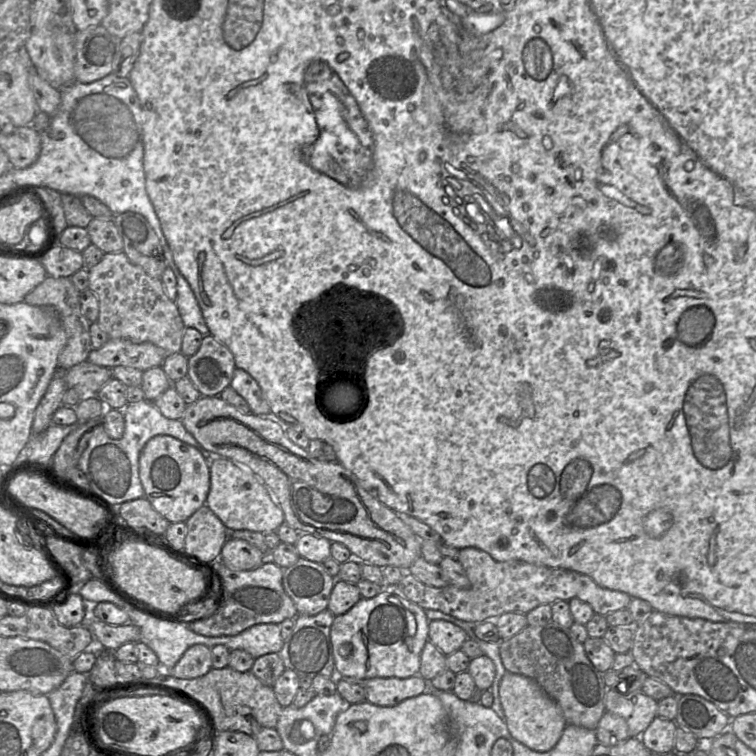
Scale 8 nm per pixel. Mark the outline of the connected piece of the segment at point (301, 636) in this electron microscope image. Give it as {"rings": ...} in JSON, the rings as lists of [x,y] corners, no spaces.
{"rings":[[[324,610],[316,615],[297,615],[292,634],[284,642],[278,653],[286,669],[293,670],[299,677],[310,678],[316,675],[324,675],[336,678],[332,643],[330,640],[330,627],[334,620],[334,615],[328,610]]]}

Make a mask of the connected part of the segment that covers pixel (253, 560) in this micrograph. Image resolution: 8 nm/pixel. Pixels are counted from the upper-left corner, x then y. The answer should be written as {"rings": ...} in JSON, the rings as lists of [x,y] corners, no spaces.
{"rings":[[[228,538],[221,549],[219,561],[231,570],[253,570],[266,559],[265,555],[245,540]]]}

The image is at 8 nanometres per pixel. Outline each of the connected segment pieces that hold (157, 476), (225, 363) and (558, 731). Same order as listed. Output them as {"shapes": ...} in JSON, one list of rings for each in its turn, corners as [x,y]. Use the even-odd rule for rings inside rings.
{"shapes":[[[[170,435],[152,437],[139,456],[139,478],[145,498],[169,523],[186,522],[205,505],[210,489],[207,460],[193,446]]],[[[205,335],[198,351],[188,357],[187,377],[202,396],[218,396],[232,381],[236,368],[229,348],[212,335]]],[[[506,671],[500,681],[499,695],[512,737],[538,752],[547,752],[558,743],[567,722],[560,706],[534,680]]]]}

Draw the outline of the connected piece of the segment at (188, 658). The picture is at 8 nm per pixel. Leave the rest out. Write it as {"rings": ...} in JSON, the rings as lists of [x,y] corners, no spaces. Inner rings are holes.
{"rings":[[[195,644],[184,652],[171,669],[171,675],[180,679],[194,679],[205,675],[212,668],[211,648]]]}

